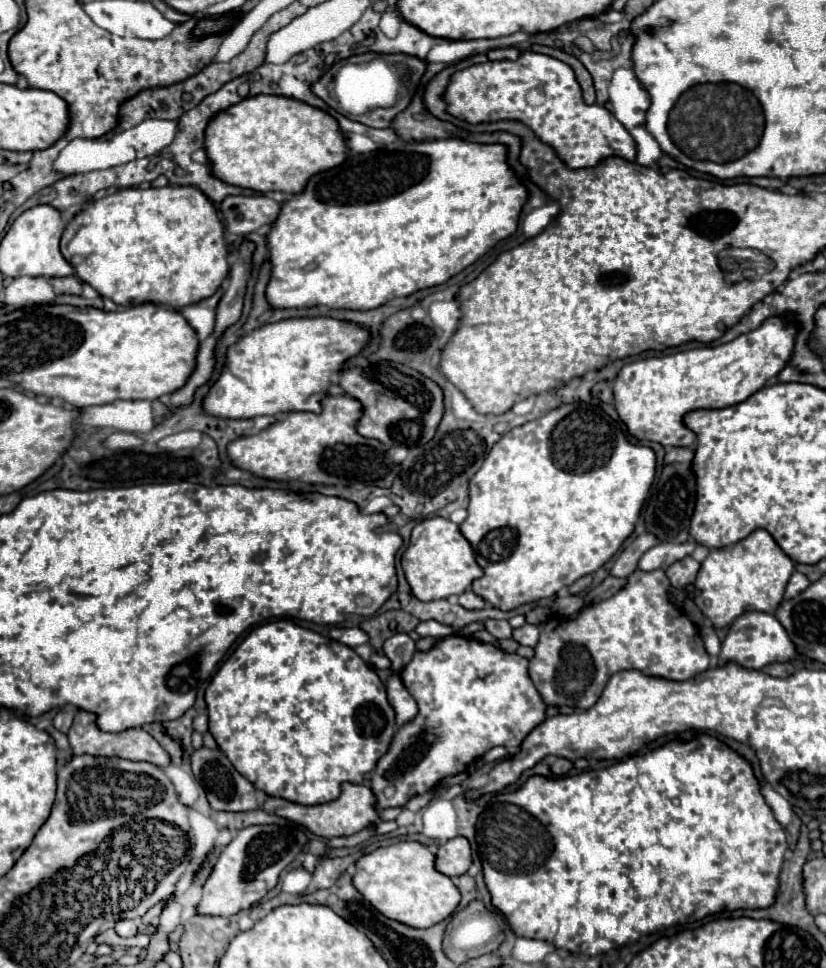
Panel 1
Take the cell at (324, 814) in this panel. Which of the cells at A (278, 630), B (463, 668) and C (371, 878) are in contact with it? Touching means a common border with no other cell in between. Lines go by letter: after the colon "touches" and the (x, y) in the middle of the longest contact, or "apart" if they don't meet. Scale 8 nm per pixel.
A: touches (318, 803)
B: touches (375, 798)
C: apart

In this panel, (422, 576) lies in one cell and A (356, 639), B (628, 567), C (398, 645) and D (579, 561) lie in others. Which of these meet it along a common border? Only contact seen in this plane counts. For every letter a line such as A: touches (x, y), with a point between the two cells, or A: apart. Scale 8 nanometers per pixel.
A: apart
B: apart
C: apart
D: touches (473, 553)

